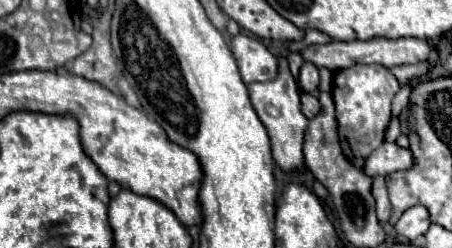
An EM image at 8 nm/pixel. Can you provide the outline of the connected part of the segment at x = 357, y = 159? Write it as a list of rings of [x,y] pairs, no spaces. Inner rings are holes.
[[[358,64],[334,74],[332,94],[336,102],[340,146],[354,166],[362,168],[366,156],[384,142],[384,130],[390,122],[390,102],[398,90],[398,80],[380,64]]]

